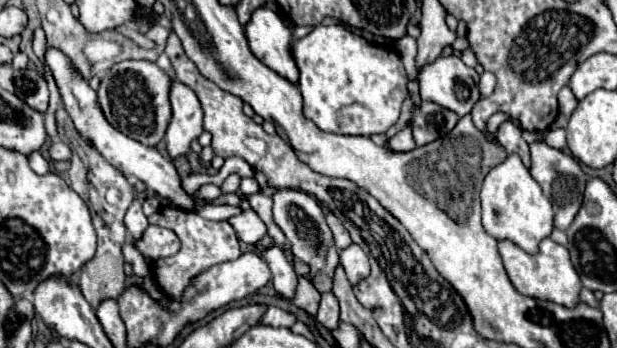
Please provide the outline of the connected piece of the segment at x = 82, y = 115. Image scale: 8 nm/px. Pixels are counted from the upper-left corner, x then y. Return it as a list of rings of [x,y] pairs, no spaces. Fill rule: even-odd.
[[[47,48],[47,54],[45,54],[45,64],[51,68],[53,72],[53,78],[59,86],[59,92],[61,92],[61,98],[63,98],[63,104],[65,104],[65,110],[67,114],[71,116],[75,128],[79,130],[81,136],[85,136],[87,140],[93,142],[93,146],[97,148],[97,152],[111,164],[115,166],[119,172],[123,172],[125,176],[135,176],[139,178],[147,188],[151,188],[155,194],[159,194],[161,198],[167,198],[173,206],[177,208],[185,208],[187,212],[195,212],[195,204],[201,202],[201,204],[207,204],[211,200],[217,200],[221,196],[221,190],[213,184],[205,184],[201,186],[195,194],[187,194],[181,186],[181,176],[177,174],[175,166],[171,164],[169,158],[161,156],[155,148],[149,148],[125,134],[121,134],[119,130],[115,130],[103,116],[101,108],[97,106],[97,94],[95,90],[89,88],[89,84],[79,78],[79,74],[71,68],[69,64],[69,58],[57,50],[57,48]]]

